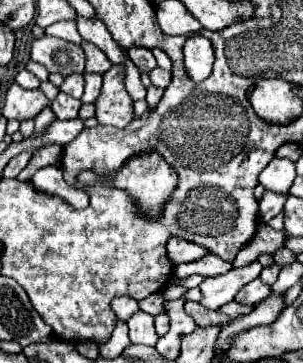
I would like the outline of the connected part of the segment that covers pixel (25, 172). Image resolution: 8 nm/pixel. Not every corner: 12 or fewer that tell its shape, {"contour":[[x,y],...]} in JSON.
{"contour":[[46,145],[20,171],[18,181],[30,181],[38,169],[58,163],[60,145]]}

